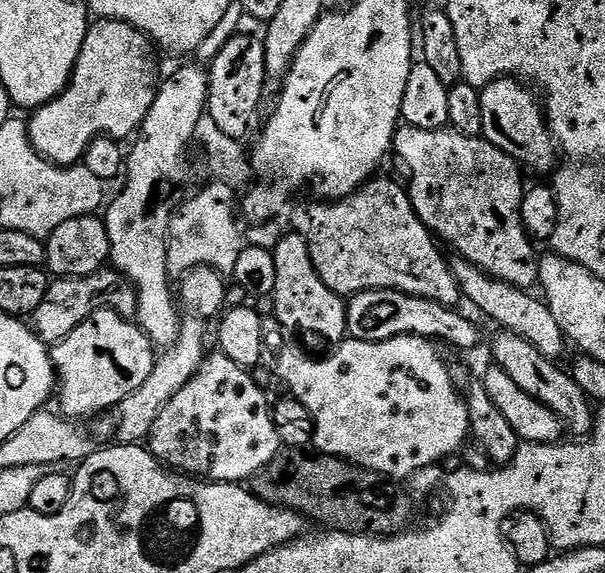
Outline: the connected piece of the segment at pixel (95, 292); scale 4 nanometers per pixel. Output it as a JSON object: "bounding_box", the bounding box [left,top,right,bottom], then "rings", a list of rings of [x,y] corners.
{"bounding_box":[32,267,138,347],"rings":[[[103,267],[87,277],[59,277],[51,280],[40,307],[32,315],[32,328],[48,347],[59,345],[88,315],[98,309],[115,309],[124,318],[138,316],[138,293],[130,280],[113,267]]]}

